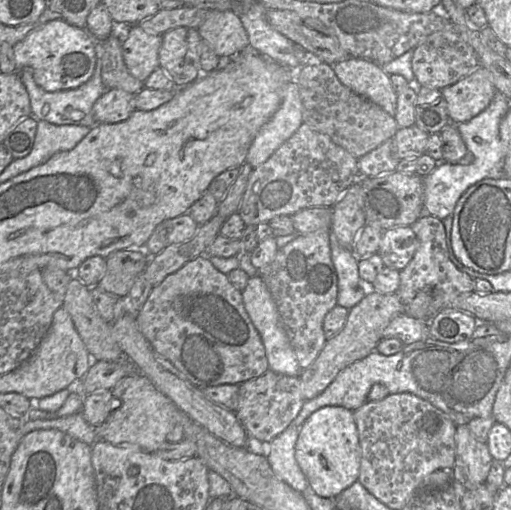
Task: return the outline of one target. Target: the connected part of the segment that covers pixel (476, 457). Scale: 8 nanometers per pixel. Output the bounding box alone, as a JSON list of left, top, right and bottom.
[453,425,493,489]

